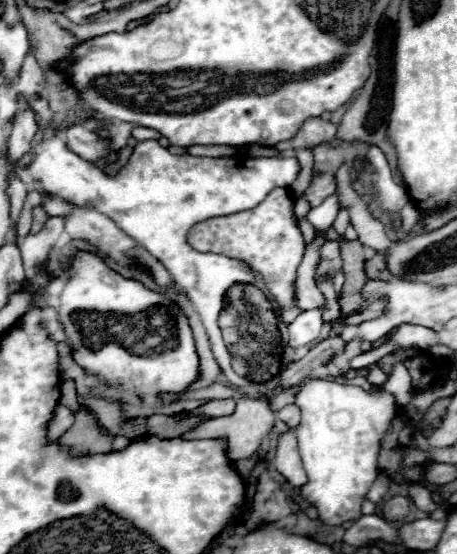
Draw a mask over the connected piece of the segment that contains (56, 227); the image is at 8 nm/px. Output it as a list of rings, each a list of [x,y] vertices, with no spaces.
[[[49,217],[39,233],[21,239],[19,251],[23,257],[27,285],[33,285],[35,277],[41,275],[47,261],[47,253],[63,233],[63,227],[65,227],[65,217]]]

